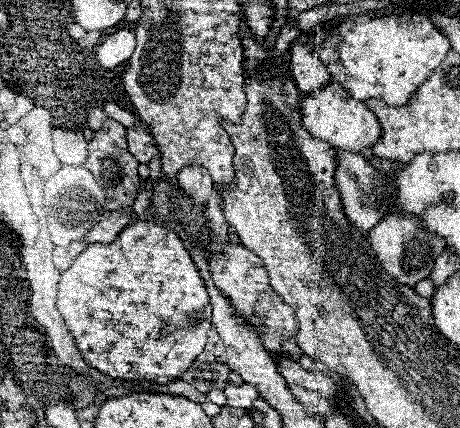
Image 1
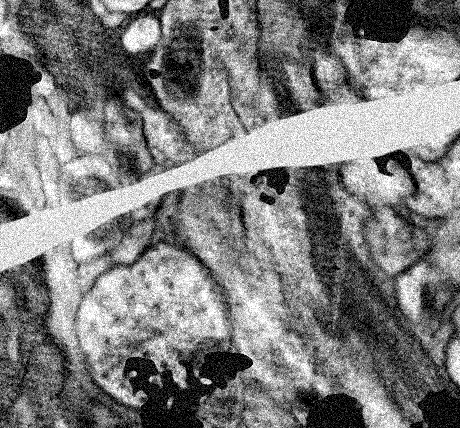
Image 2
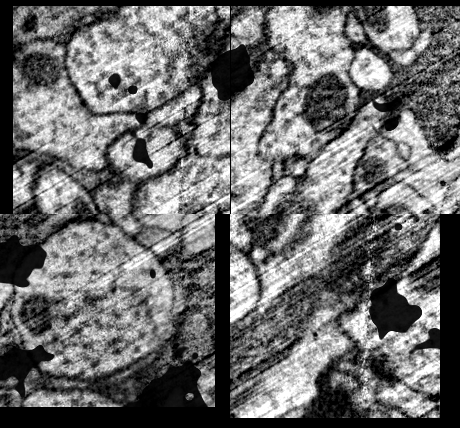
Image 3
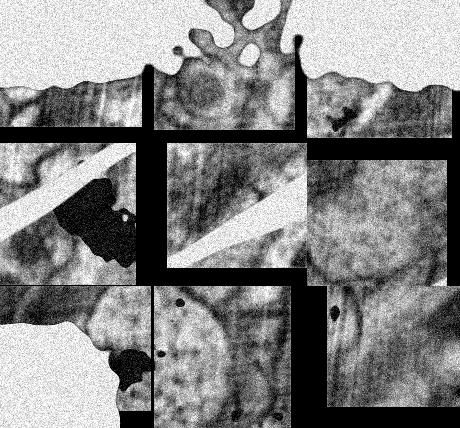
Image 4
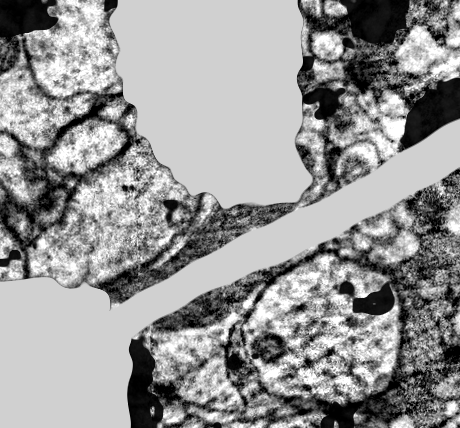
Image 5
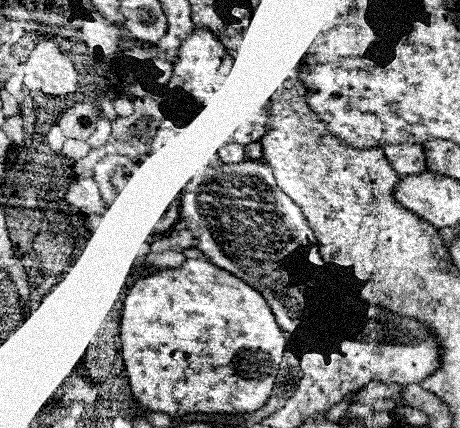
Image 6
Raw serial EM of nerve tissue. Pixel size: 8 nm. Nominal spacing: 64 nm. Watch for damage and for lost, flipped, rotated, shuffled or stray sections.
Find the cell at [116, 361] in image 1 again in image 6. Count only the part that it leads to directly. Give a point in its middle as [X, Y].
[191, 339]

